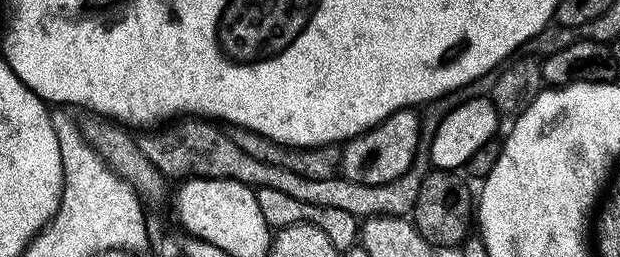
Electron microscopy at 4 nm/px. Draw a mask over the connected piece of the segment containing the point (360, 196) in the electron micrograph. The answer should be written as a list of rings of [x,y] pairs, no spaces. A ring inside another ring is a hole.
[[[185,117],[180,121],[170,122],[162,131],[149,129],[136,136],[143,157],[147,157],[162,173],[176,181],[191,179],[230,179],[239,181],[253,188],[265,187],[282,190],[299,201],[319,205],[325,208],[346,210],[358,219],[373,218],[376,215],[391,215],[395,217],[408,216],[418,200],[419,189],[429,174],[432,163],[431,145],[419,143],[415,161],[407,174],[401,175],[393,182],[379,186],[365,186],[362,183],[351,182],[344,177],[332,179],[315,179],[300,177],[291,170],[280,169],[279,166],[267,165],[255,157],[248,156],[231,141],[231,137],[220,126],[197,117]],[[218,127],[218,128],[217,128]],[[146,134],[146,135],[145,135]]]

